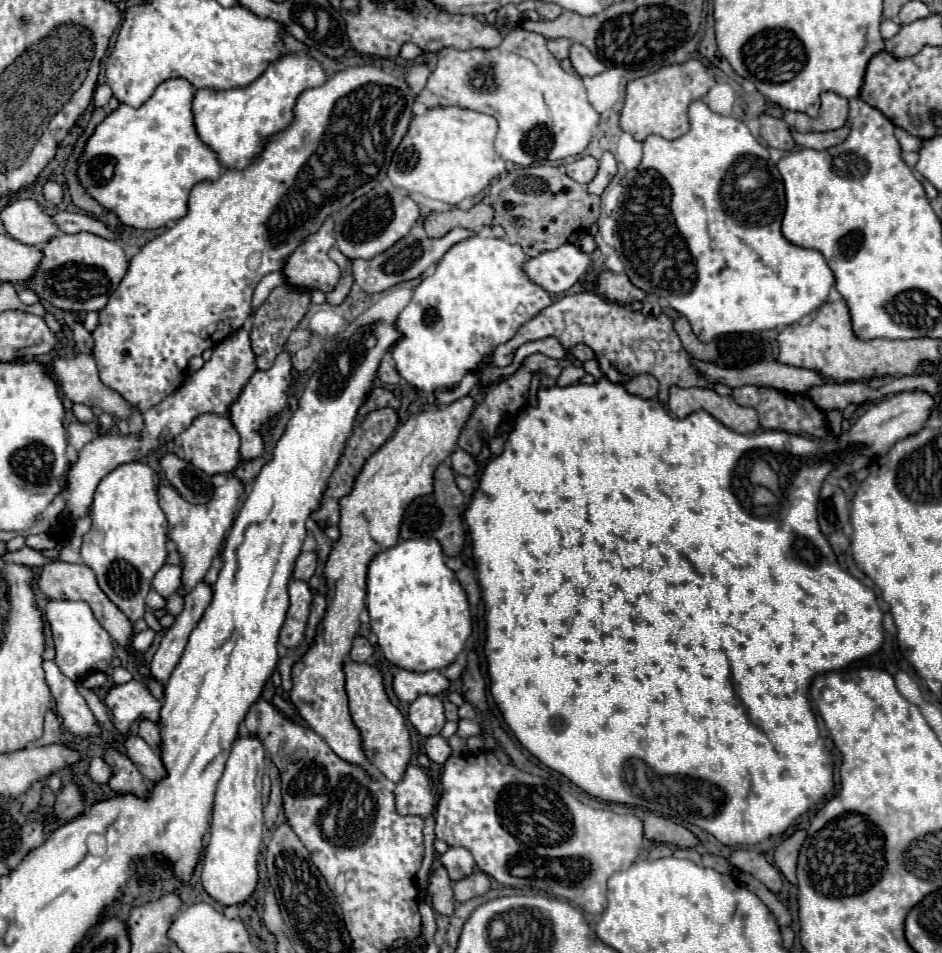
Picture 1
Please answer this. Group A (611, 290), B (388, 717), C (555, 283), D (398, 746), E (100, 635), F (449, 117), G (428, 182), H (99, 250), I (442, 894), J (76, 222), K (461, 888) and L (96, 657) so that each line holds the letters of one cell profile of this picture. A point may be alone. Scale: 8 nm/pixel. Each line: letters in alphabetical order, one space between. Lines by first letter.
A
B D
C
E L
F G
H
I
J
K

